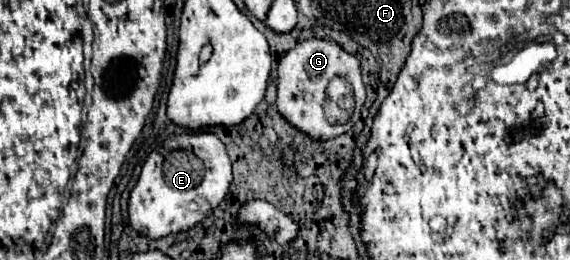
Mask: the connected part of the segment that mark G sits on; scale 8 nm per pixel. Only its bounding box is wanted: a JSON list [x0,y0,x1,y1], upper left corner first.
[277,39,365,141]

